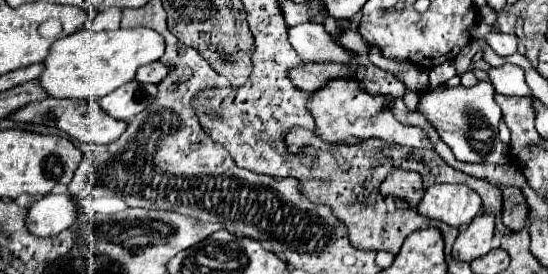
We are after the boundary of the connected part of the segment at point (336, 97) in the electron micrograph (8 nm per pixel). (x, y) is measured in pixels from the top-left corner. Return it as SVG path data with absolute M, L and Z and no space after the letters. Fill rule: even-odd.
M340 79L320 89L320 93L314 93L310 97L308 109L312 111L316 119L316 133L324 137L326 141L346 141L348 137L356 137L356 139L378 137L378 139L398 143L398 145L408 145L408 147L432 147L432 143L428 141L422 129L398 123L392 111L384 111L384 105L386 105L386 97L372 95L360 89L356 81Z

